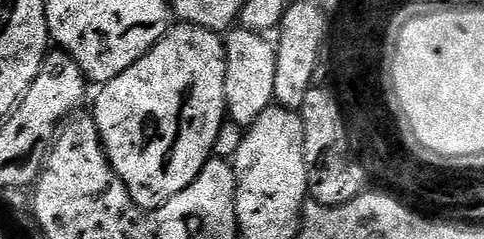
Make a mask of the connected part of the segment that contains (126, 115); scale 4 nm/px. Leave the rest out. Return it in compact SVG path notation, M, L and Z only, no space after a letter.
M176 24L169 29L167 34L158 40L152 48L140 60L134 60L126 72L118 72L114 80L103 83L96 94L96 103L90 107L92 123L96 125L96 133L100 135L100 142L104 145L104 151L108 157L108 163L112 165L122 185L128 189L128 195L134 200L134 204L139 206L141 211L155 212L168 203L182 188L186 188L202 172L202 168L208 163L209 158L213 157L212 149L214 140L218 138L218 128L226 120L226 52L224 51L223 37L217 31L207 30L201 26L190 26L187 24Z

